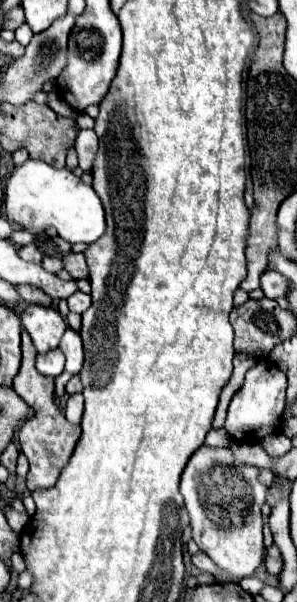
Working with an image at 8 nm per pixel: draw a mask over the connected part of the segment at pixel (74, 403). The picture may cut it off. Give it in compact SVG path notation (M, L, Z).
M72 394L68 398L68 402L66 402L66 412L64 412L68 422L78 426L80 420L82 420L82 412L84 412L84 398L82 398L82 394Z

